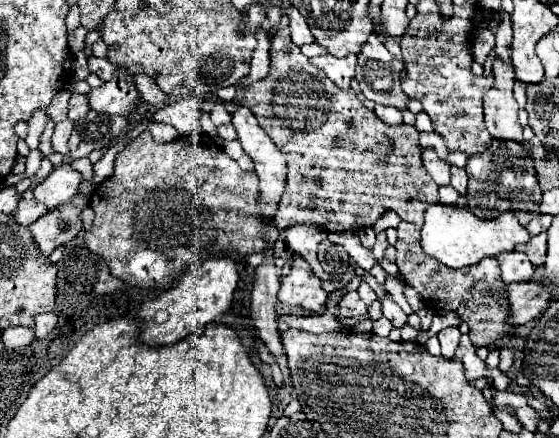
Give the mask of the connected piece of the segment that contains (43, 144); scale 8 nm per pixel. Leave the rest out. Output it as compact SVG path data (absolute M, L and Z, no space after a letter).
M49 120L46 125L45 129L41 135L40 139L40 152L42 154L42 158L46 158L52 151L52 145L51 145L51 137L54 131L55 124Z

